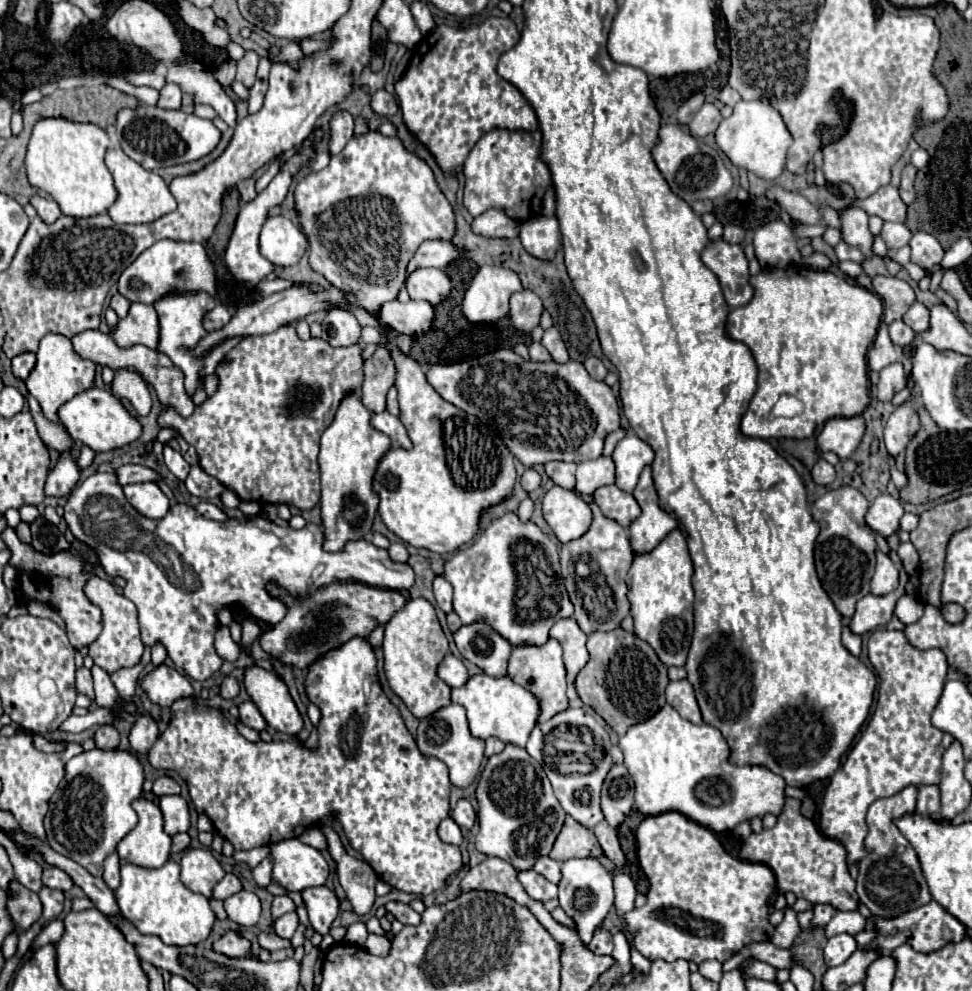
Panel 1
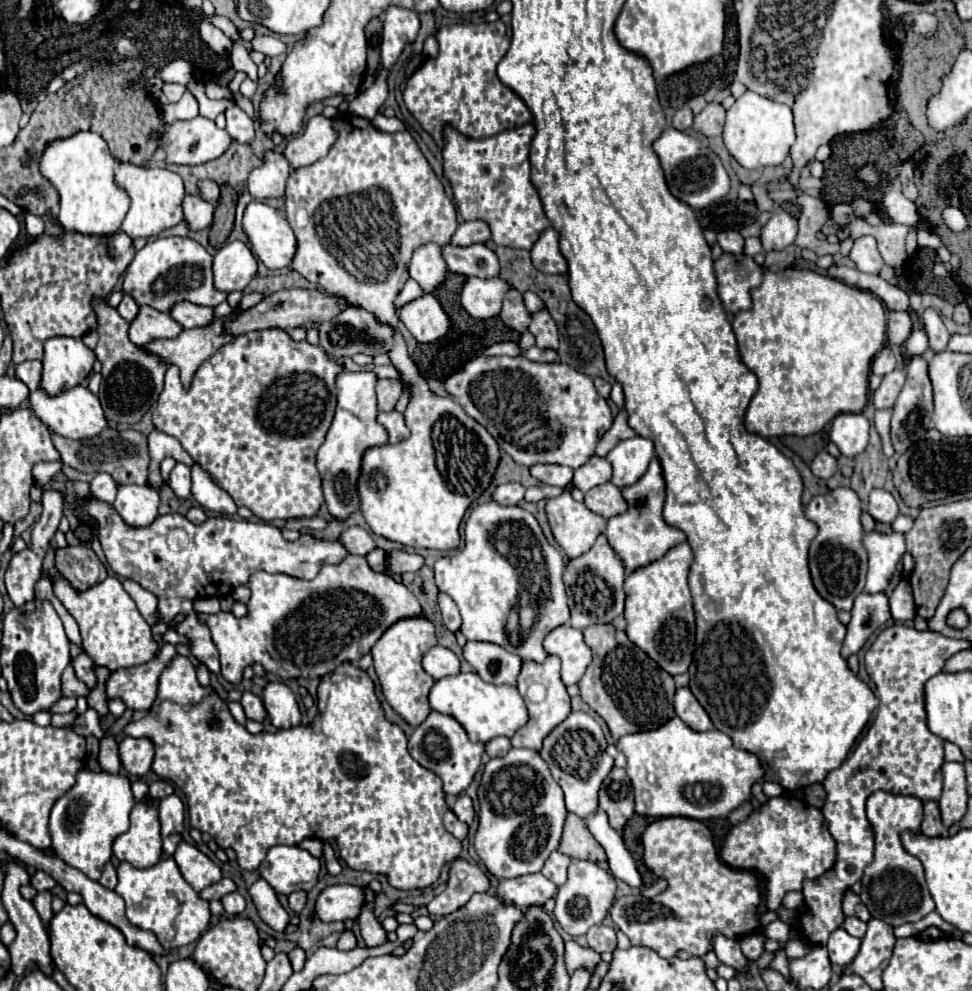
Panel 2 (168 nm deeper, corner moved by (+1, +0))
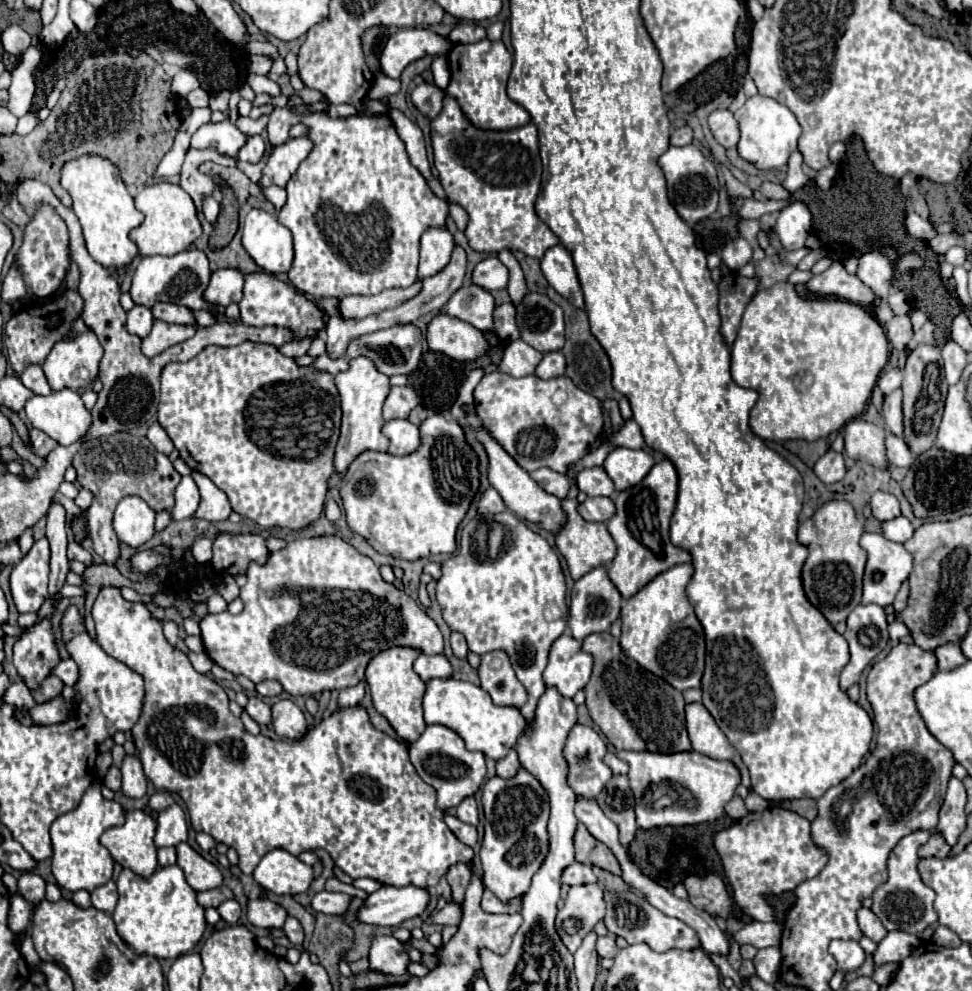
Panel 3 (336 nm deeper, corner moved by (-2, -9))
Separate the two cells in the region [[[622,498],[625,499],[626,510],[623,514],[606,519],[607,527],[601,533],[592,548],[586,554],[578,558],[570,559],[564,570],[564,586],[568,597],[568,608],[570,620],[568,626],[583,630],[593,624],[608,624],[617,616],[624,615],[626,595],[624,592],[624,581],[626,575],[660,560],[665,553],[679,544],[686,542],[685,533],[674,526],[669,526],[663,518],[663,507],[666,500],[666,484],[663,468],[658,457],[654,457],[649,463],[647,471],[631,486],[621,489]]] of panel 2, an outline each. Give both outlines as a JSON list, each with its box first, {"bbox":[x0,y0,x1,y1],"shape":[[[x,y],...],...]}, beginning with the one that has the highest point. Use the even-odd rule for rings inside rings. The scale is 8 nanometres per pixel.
[{"bbox":[604,457,686,574],"shape":[[[658,457],[651,460],[647,471],[637,482],[621,489],[621,495],[625,499],[626,510],[623,514],[606,519],[607,527],[604,534],[613,552],[623,562],[627,574],[660,560],[670,548],[686,542],[685,533],[674,526],[669,526],[663,518],[666,484]]]},{"bbox":[564,533,626,630],"shape":[[[601,533],[592,548],[578,558],[570,559],[564,570],[564,586],[568,597],[570,620],[568,626],[583,630],[593,624],[608,624],[617,616],[624,615],[626,595],[624,581],[626,570],[623,562],[609,546],[607,537]]]}]

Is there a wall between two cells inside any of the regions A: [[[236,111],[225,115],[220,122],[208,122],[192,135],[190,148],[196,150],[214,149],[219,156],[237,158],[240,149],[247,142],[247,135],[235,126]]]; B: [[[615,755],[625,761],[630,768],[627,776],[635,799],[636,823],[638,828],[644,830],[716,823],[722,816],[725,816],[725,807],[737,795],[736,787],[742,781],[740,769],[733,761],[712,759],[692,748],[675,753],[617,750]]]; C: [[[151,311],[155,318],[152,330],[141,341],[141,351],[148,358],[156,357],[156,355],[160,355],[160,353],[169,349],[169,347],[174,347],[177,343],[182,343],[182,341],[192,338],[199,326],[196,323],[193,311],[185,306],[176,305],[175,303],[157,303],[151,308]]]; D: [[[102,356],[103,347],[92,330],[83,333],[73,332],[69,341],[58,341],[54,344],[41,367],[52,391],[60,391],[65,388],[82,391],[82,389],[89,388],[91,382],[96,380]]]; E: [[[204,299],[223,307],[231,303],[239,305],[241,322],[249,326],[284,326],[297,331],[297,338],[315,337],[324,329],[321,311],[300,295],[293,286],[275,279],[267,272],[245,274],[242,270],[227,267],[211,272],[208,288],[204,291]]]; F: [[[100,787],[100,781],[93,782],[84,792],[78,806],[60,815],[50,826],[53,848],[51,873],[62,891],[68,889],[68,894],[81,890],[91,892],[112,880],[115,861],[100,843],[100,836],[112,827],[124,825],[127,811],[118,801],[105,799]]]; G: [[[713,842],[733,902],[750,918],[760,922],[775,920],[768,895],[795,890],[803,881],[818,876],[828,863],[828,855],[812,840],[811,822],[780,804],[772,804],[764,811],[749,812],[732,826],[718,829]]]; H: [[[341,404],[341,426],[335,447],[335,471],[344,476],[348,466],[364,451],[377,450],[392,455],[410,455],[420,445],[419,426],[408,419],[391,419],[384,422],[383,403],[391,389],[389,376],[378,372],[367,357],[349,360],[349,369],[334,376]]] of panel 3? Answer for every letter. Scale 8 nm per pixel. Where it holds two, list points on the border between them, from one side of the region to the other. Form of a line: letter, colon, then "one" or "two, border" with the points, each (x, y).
A: one
B: one
C: two, border (155, 318), (170, 323), (190, 324), (196, 328)
D: one
E: two, border (245, 274), (242, 294), (238, 303)
F: one
G: one
H: two, border (385, 422), (380, 430), (389, 442), (387, 451)

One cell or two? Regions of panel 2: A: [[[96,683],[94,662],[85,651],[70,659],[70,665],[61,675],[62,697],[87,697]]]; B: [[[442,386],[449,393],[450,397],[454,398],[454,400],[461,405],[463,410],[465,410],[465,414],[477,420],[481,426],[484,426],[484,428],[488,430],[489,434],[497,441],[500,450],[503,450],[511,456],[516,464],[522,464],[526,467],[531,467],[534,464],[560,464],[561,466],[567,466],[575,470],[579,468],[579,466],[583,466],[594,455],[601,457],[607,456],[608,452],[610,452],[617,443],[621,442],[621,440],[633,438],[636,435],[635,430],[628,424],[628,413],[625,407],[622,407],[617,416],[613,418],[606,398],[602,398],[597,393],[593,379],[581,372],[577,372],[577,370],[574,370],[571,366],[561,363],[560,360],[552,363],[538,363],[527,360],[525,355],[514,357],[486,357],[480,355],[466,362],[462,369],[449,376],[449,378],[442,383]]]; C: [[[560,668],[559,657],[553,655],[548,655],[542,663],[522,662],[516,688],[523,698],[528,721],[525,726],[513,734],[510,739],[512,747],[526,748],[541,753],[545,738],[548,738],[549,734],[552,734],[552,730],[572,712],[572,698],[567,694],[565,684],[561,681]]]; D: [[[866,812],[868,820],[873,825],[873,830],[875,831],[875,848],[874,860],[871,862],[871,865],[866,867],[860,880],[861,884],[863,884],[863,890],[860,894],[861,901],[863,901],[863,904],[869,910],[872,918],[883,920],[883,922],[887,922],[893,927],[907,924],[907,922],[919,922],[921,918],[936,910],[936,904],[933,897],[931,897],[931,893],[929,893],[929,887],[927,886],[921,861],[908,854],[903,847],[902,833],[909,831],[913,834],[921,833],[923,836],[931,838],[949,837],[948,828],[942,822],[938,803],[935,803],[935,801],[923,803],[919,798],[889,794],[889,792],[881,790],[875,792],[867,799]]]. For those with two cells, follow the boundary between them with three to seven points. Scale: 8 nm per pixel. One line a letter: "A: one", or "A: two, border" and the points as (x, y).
A: two, border (71, 664), (74, 675), (89, 688)
B: two, border (614, 418), (598, 439), (594, 449), (595, 454)
C: one
D: two, border (923, 803), (923, 817), (919, 827), (920, 832)

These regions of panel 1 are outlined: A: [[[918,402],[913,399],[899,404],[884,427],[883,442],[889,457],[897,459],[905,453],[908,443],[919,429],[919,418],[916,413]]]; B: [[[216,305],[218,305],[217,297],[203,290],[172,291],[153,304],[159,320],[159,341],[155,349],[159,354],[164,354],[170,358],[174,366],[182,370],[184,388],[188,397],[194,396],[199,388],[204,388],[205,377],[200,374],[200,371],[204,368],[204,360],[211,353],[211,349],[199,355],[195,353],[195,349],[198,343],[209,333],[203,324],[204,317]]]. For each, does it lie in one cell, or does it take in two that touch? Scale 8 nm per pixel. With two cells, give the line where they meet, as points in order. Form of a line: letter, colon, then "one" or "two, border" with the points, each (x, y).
A: one
B: one

